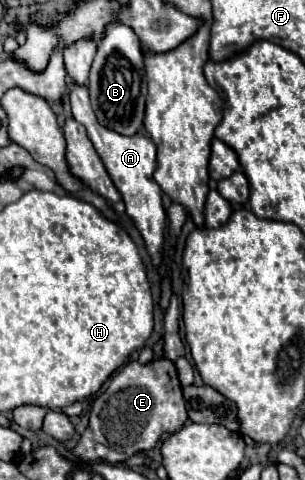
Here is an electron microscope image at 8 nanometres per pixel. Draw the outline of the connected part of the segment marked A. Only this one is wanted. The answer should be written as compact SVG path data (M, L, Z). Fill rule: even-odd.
M70 85L70 105L72 105L72 115L78 123L82 123L88 131L90 141L94 143L100 159L106 165L106 171L110 173L116 189L122 193L122 199L126 203L126 213L128 217L136 223L138 231L142 233L148 253L152 255L152 263L160 263L160 249L164 243L164 227L166 227L166 211L162 207L162 191L152 179L152 173L156 169L156 145L150 137L136 133L132 137L124 137L120 133L112 133L112 129L104 129L96 121L96 115L92 113L90 99L88 99L88 89L80 85Z

